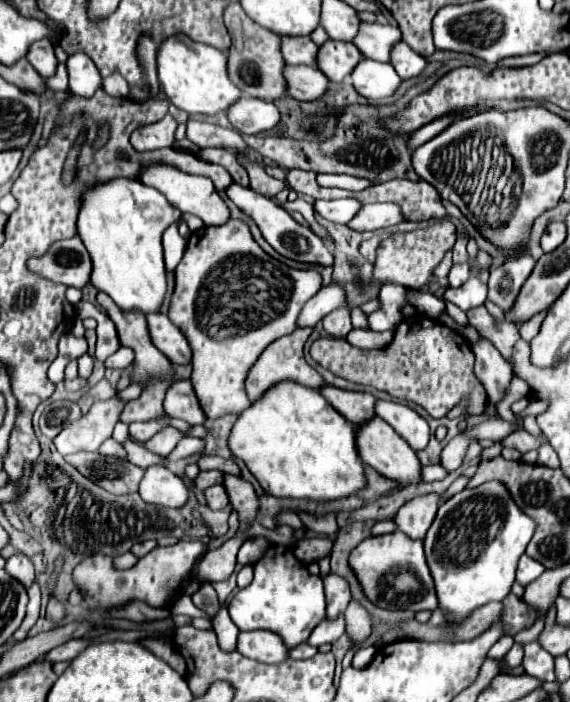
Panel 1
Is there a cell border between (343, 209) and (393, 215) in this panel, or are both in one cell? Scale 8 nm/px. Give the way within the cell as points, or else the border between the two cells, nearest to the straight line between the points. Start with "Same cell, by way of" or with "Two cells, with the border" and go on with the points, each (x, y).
Two cells, with the border (348, 225), (348, 222), (350, 222), (350, 220), (354, 218), (356, 214), (358, 214), (358, 212), (362, 209), (363, 205)

